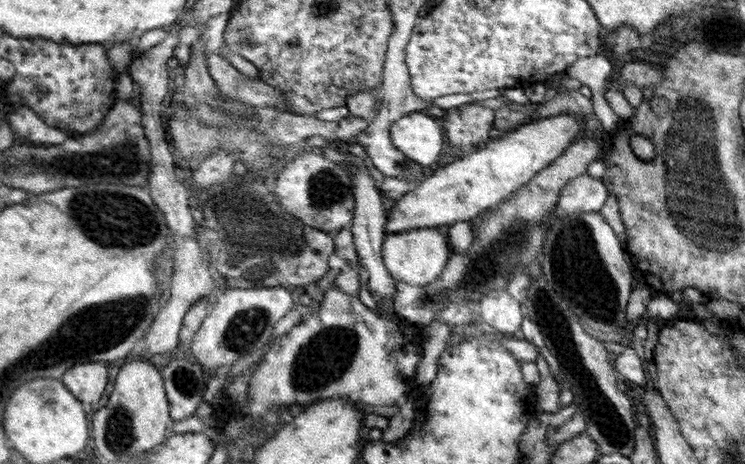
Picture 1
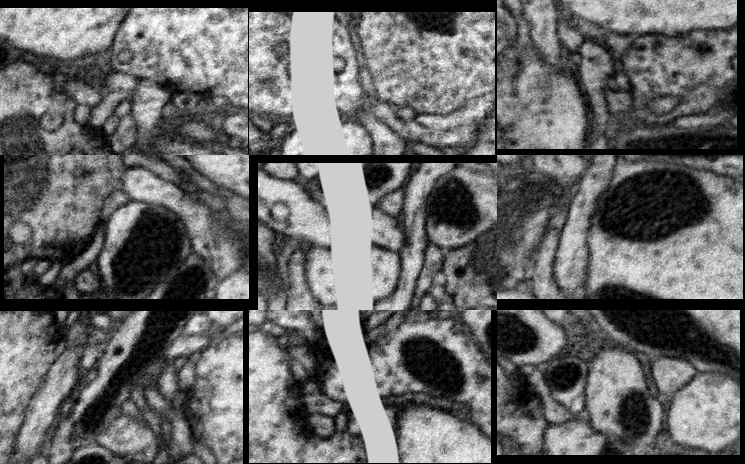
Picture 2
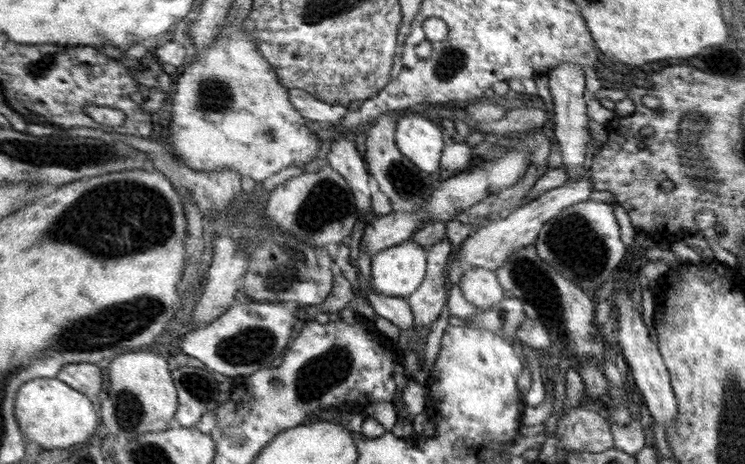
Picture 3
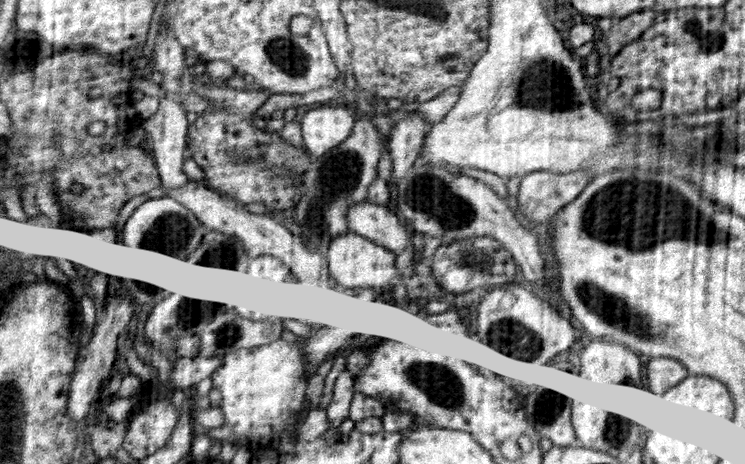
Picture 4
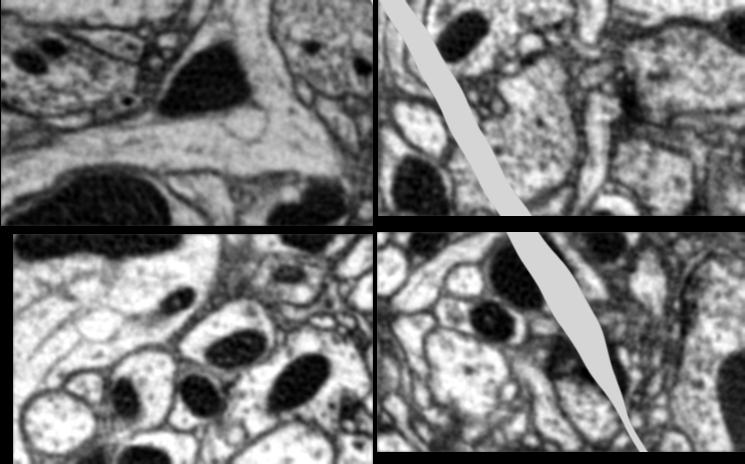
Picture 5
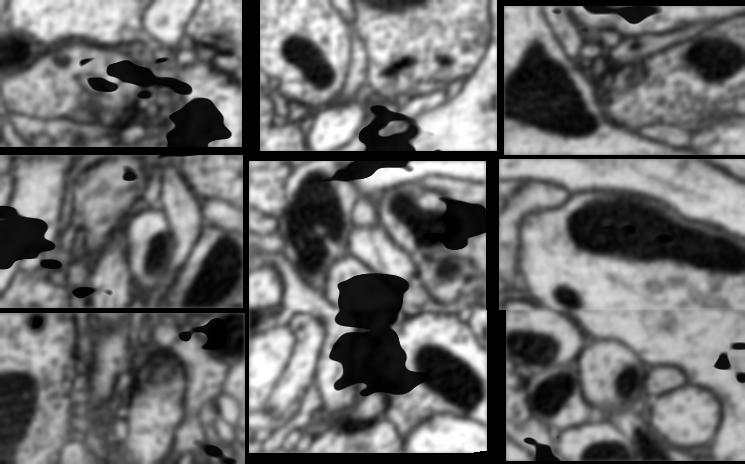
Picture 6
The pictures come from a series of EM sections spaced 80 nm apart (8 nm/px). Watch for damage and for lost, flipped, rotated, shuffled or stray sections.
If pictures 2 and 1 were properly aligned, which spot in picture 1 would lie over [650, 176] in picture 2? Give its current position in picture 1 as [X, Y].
[113, 194]

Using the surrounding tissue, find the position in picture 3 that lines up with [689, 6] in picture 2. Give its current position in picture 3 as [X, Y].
[51, 25]

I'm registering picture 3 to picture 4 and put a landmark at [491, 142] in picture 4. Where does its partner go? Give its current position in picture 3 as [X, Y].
[268, 146]

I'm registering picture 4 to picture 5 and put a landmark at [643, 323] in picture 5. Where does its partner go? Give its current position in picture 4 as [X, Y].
[115, 349]

